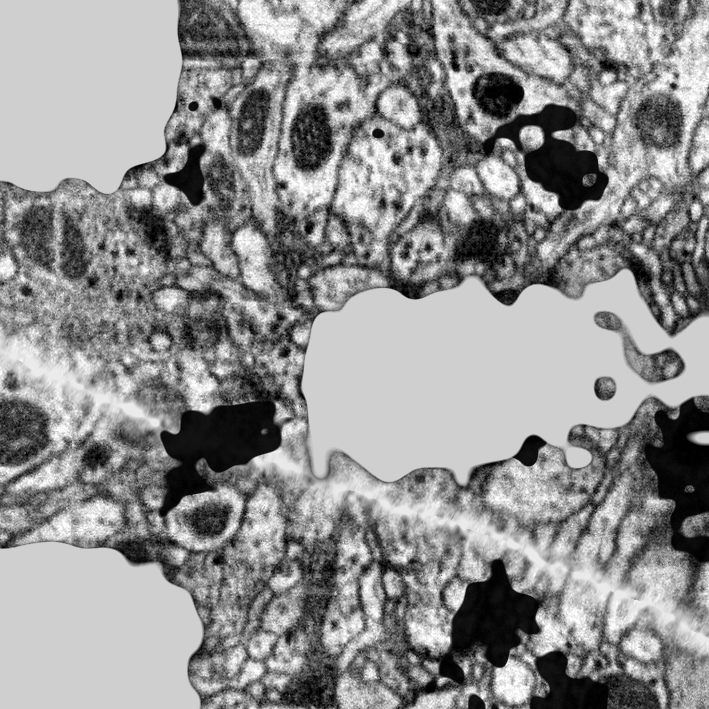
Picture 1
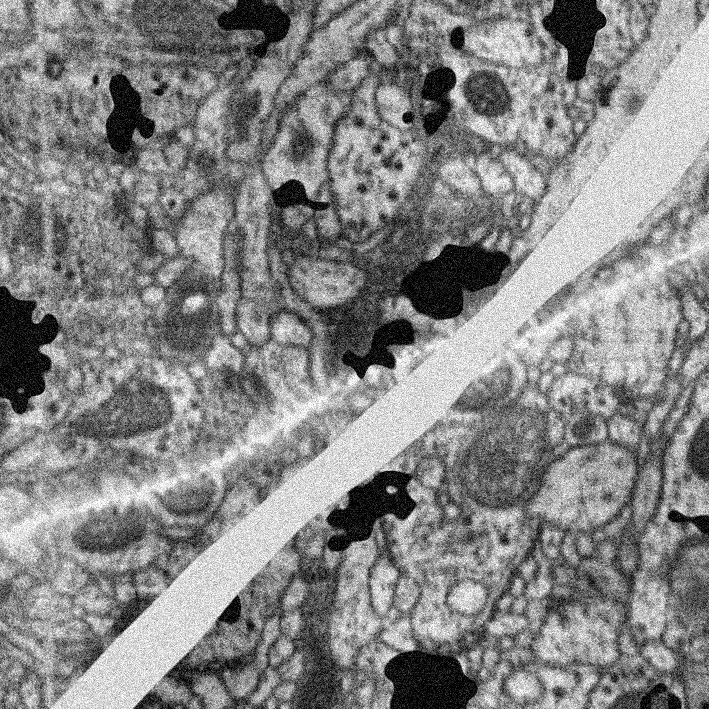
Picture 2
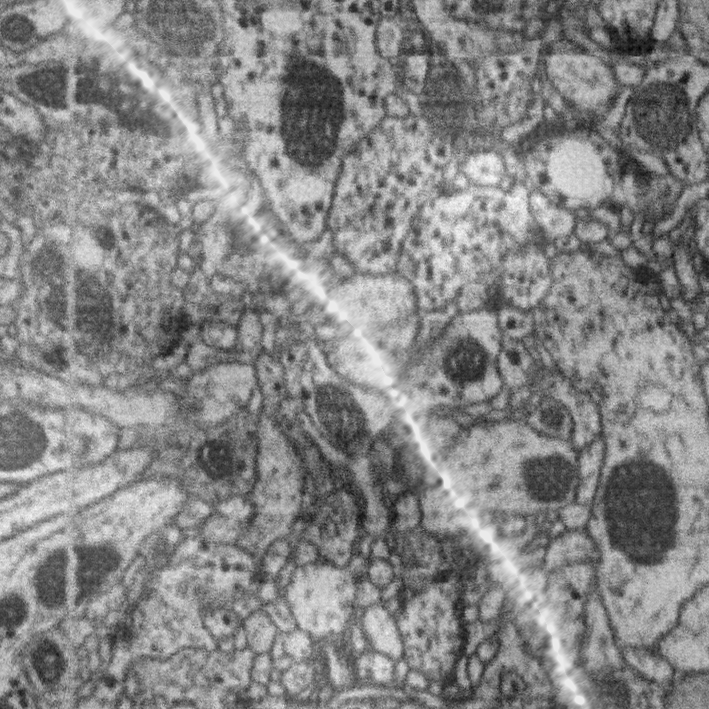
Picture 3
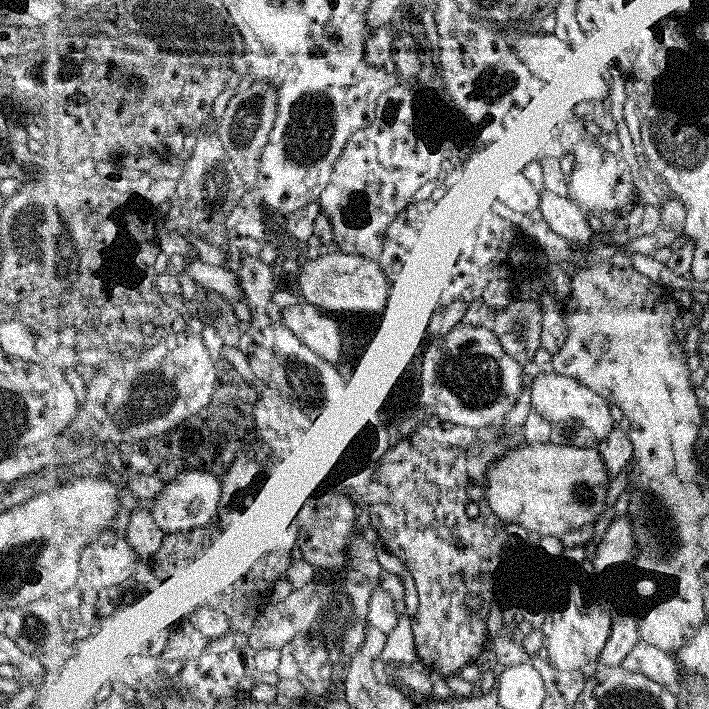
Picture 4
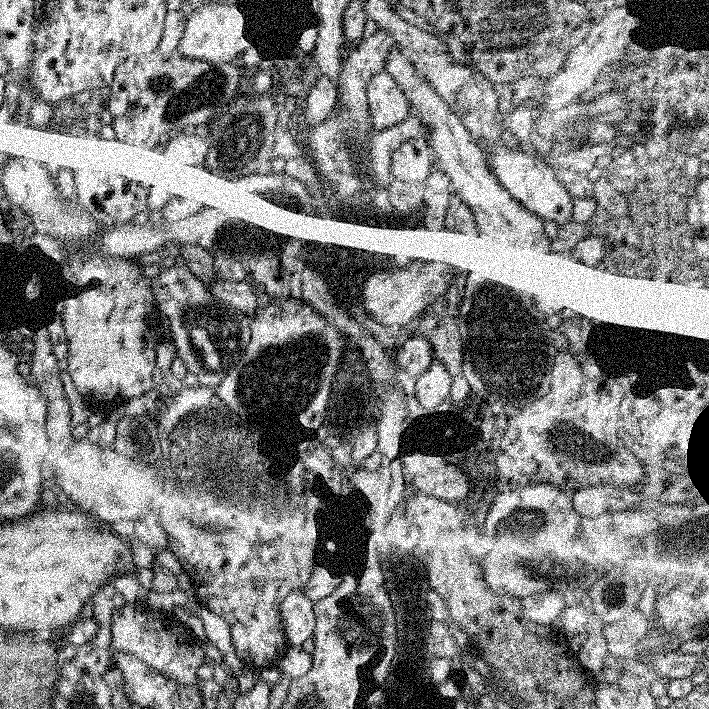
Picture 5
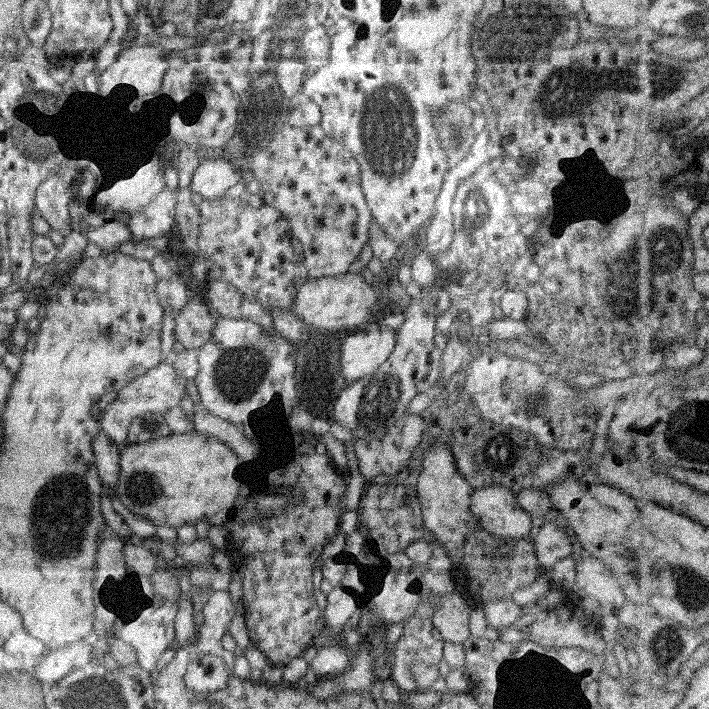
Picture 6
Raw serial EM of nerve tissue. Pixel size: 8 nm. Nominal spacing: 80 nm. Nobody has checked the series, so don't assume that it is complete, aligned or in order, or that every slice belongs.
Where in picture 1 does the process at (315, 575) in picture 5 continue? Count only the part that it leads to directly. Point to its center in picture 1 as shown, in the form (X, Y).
(374, 597)

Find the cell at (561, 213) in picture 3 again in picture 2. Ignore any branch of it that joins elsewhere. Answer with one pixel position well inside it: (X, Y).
(531, 183)

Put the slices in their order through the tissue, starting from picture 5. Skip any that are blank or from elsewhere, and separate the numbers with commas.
5, 2, 1, 4, 6, 3

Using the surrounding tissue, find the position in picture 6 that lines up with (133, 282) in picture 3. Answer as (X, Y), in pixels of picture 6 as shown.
(581, 273)

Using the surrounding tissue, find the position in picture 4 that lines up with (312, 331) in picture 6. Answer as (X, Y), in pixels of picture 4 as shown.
(378, 317)

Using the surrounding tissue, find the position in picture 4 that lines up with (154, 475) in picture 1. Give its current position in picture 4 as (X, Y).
(131, 460)

